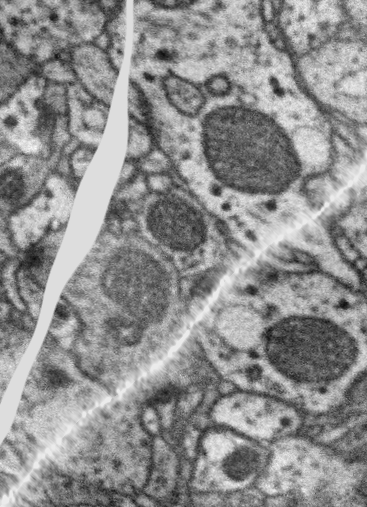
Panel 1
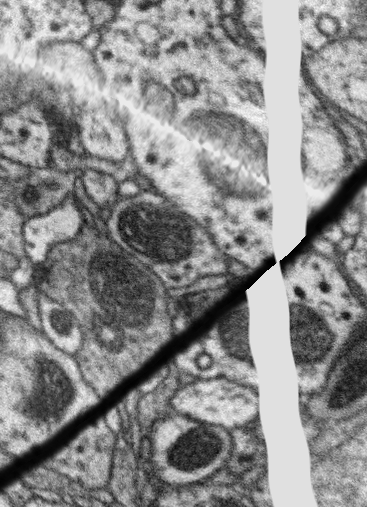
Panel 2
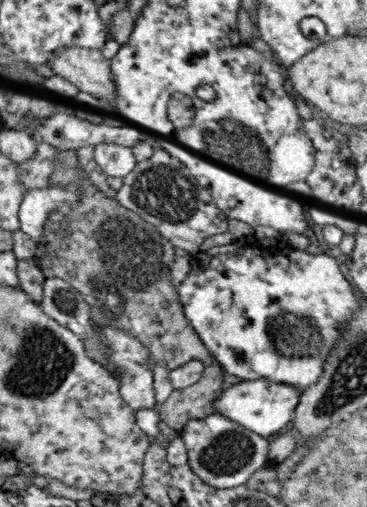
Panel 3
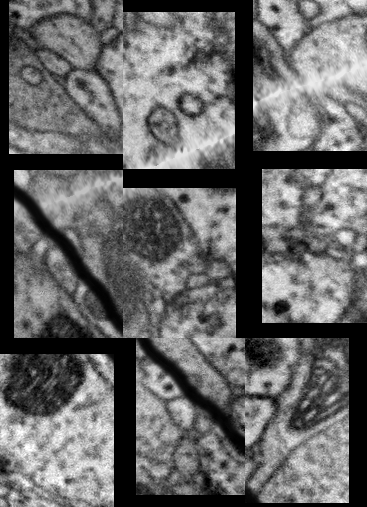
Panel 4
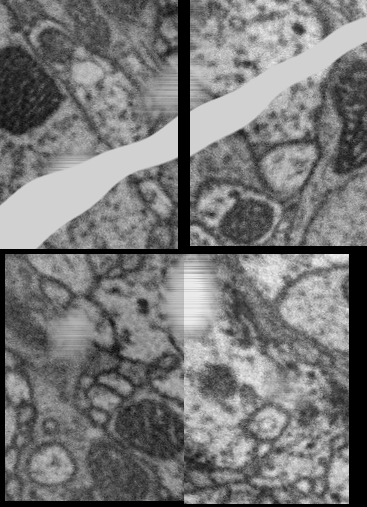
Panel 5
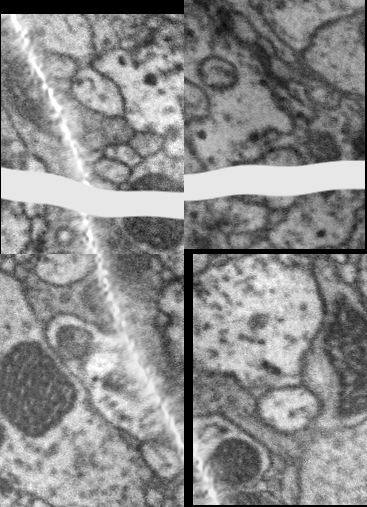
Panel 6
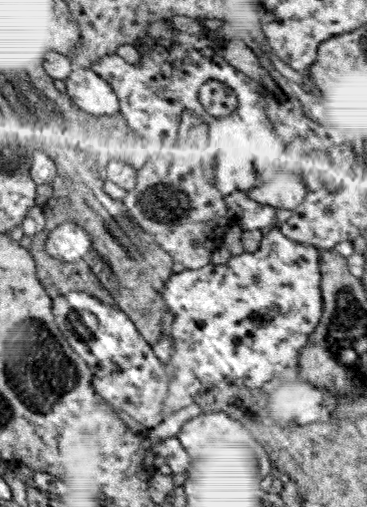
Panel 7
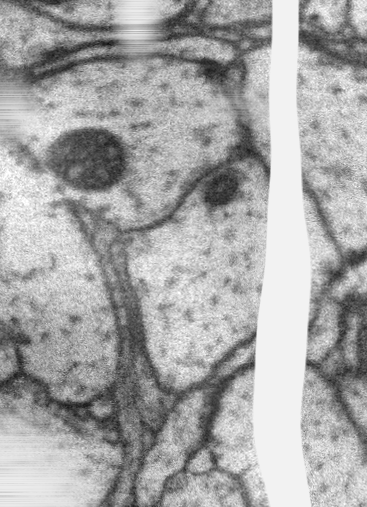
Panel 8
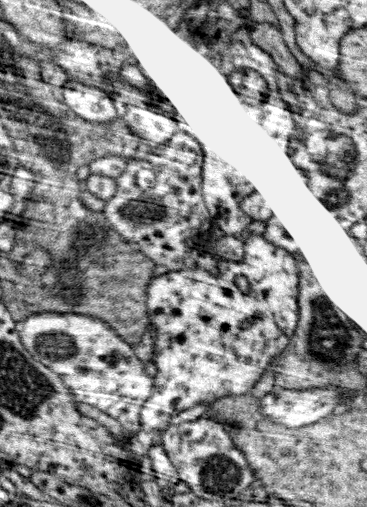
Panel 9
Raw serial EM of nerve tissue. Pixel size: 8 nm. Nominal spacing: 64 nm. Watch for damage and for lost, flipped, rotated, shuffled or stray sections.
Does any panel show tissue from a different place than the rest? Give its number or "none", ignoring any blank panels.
8

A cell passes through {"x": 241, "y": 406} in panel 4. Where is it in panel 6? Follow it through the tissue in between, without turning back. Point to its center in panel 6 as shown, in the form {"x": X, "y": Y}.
{"x": 287, "y": 409}

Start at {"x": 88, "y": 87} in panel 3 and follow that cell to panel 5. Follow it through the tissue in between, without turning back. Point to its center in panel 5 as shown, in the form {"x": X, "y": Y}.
{"x": 64, "y": 261}

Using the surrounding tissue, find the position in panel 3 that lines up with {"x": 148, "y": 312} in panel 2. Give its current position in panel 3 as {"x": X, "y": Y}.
{"x": 155, "y": 277}

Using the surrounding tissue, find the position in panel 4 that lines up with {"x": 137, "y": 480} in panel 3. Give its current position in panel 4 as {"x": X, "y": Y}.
{"x": 163, "y": 467}

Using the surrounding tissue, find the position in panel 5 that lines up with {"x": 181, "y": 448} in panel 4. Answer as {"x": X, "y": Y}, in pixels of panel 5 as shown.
{"x": 155, "y": 228}

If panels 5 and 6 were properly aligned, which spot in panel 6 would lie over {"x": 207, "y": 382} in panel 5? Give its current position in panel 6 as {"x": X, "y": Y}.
{"x": 228, "y": 123}

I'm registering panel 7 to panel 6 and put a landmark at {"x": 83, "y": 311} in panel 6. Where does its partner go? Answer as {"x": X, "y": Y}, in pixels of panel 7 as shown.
{"x": 88, "y": 290}

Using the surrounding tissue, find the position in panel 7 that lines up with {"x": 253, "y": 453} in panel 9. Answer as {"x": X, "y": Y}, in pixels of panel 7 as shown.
{"x": 271, "y": 445}

